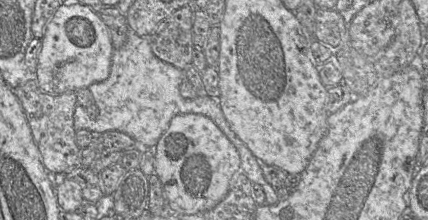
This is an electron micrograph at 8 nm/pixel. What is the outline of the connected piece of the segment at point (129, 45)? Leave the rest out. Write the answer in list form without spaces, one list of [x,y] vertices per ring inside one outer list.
[[[128,30],[125,44],[113,50],[108,78],[89,87],[98,108],[97,118],[91,119],[82,106],[76,105],[74,129],[76,132],[86,129],[94,135],[102,135],[111,130],[119,131],[132,137],[141,148],[153,150],[174,116],[187,113],[204,115],[210,118],[236,147],[241,159],[241,170],[252,183],[262,186],[266,196],[265,204],[278,203],[279,193],[266,180],[259,160],[229,126],[219,102],[208,96],[183,98],[180,85],[184,79],[185,71],[160,60],[153,53],[149,38],[138,36],[134,31]]]

